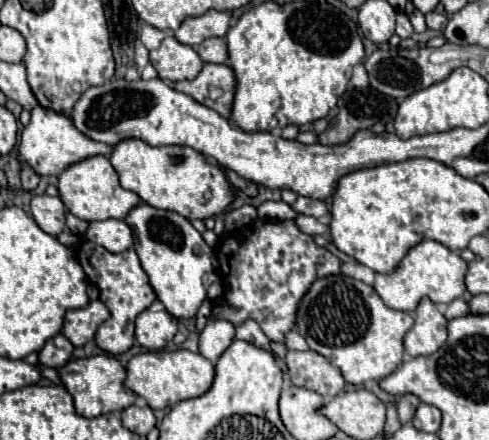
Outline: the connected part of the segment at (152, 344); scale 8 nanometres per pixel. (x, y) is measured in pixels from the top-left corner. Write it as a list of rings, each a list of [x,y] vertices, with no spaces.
[[[145,309],[143,313],[139,313],[135,321],[135,339],[145,349],[159,351],[171,345],[177,329],[179,329],[179,321],[167,311],[153,313],[151,309]]]

